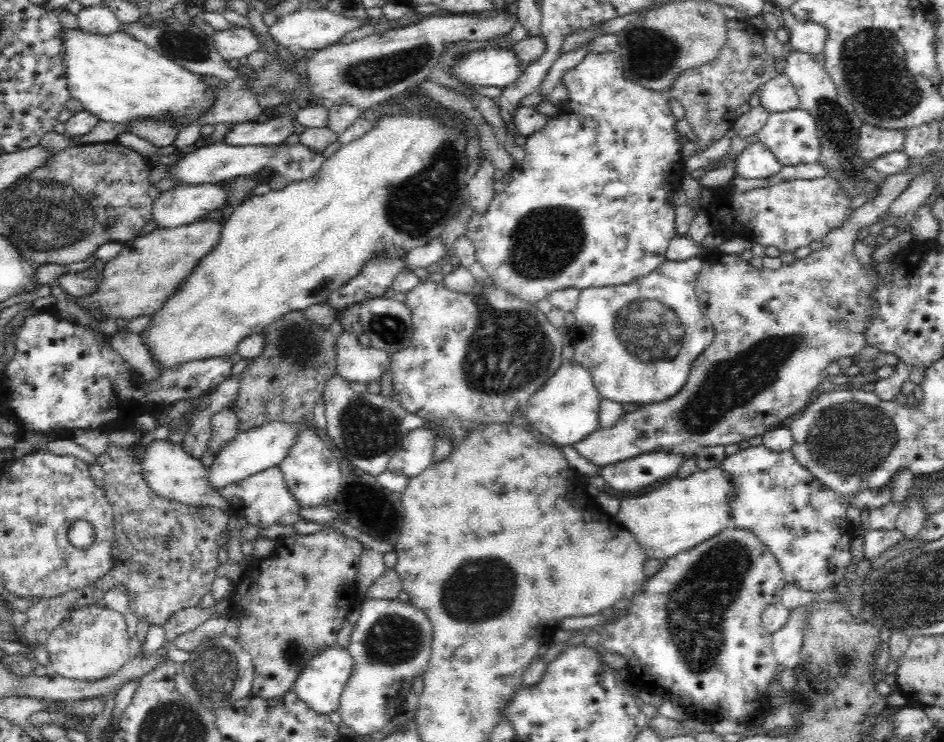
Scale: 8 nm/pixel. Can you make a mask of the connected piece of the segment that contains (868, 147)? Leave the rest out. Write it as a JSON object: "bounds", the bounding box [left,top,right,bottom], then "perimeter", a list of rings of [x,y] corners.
{"bounds":[857,123,905,160],"perimeter":[[[862,123],[858,128],[857,153],[862,160],[873,160],[884,154],[902,151],[905,132],[886,130]]]}

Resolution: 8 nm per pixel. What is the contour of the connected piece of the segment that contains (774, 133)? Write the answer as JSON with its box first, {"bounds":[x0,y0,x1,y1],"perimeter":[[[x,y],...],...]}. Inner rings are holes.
{"bounds":[758,107,822,168],"perimeter":[[[798,107],[793,108],[788,112],[769,113],[766,124],[759,130],[758,141],[759,144],[762,144],[765,148],[769,149],[769,152],[773,154],[782,168],[800,166],[800,164],[818,163],[818,158],[822,156],[822,142],[818,139],[814,117],[808,111]]]}

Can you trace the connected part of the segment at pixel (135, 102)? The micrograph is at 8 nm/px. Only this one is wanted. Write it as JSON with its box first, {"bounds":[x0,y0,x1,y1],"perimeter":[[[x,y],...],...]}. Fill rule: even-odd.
{"bounds":[65,27,214,124],"perimeter":[[[66,27],[65,73],[70,96],[82,103],[83,110],[91,112],[104,122],[124,124],[138,119],[155,119],[155,122],[161,122],[162,116],[170,116],[174,120],[178,118],[180,122],[182,118],[186,118],[188,122],[192,122],[204,116],[214,102],[212,94],[206,90],[196,74],[122,30],[112,34],[92,34],[81,28]]]}

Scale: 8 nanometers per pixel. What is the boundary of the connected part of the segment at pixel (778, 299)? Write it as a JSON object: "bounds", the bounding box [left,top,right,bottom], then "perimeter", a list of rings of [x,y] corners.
{"bounds":[573,174,918,467],"perimeter":[[[918,174],[890,175],[884,182],[883,192],[856,209],[843,225],[831,230],[821,240],[821,248],[804,258],[795,258],[790,264],[782,264],[779,270],[752,267],[738,254],[727,255],[718,251],[705,254],[695,291],[702,312],[713,324],[714,336],[712,344],[694,360],[684,386],[660,403],[638,405],[636,410],[625,413],[612,428],[596,429],[573,447],[598,467],[616,464],[639,454],[662,451],[680,453],[681,456],[688,453],[691,458],[703,446],[726,446],[741,440],[748,441],[756,434],[783,426],[790,416],[797,415],[809,402],[812,390],[826,380],[826,368],[832,362],[846,356],[853,357],[868,345],[865,332],[868,315],[875,308],[871,294],[876,279],[869,266],[865,267],[854,256],[856,232],[875,224]]]}

